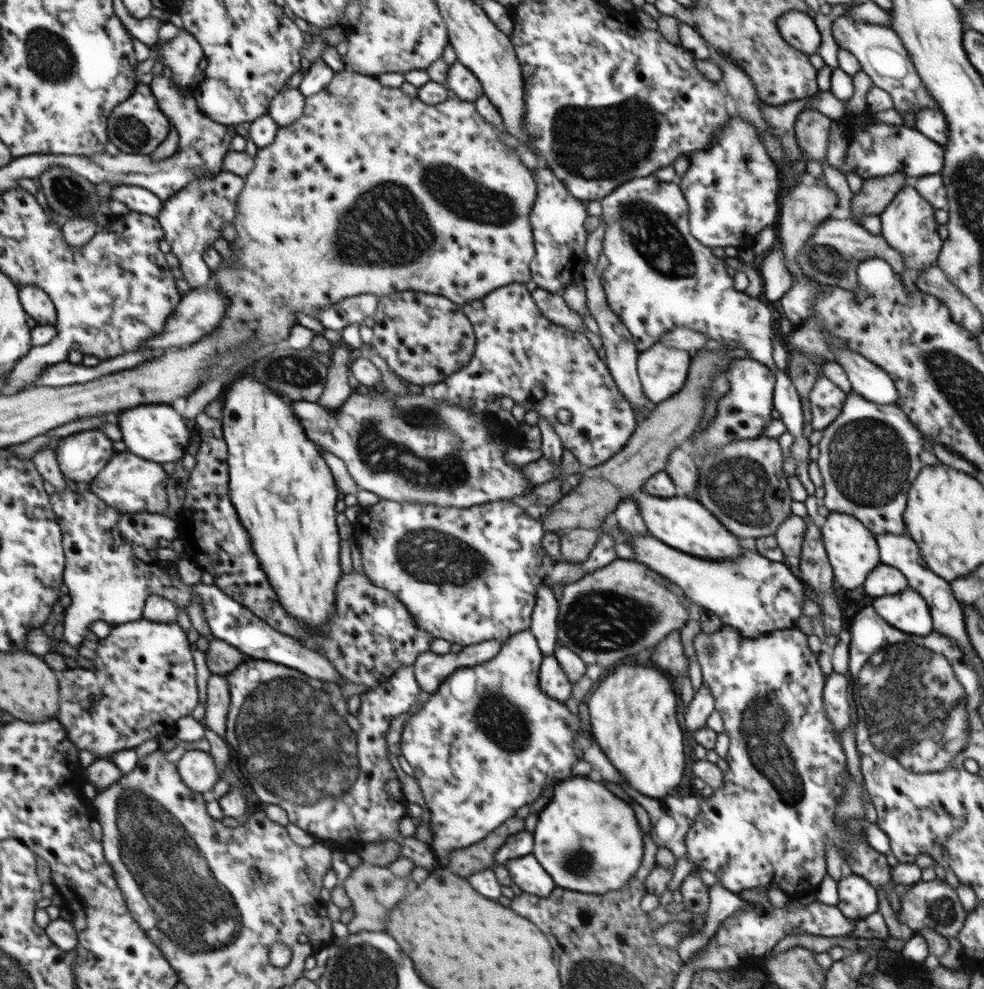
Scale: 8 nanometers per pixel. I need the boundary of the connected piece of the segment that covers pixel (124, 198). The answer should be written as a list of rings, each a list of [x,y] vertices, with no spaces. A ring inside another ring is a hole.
[[[118,184],[110,199],[126,204],[131,212],[147,214],[155,219],[163,207],[163,200],[160,200],[156,193],[138,185]]]

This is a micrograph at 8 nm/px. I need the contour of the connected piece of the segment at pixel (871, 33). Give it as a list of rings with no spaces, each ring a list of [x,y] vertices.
[[[845,14],[833,21],[831,29],[837,45],[856,56],[859,60],[860,70],[872,79],[873,85],[890,94],[894,102],[893,108],[902,115],[904,126],[916,128],[916,113],[919,108],[939,108],[924,86],[900,37],[890,27],[857,21]]]

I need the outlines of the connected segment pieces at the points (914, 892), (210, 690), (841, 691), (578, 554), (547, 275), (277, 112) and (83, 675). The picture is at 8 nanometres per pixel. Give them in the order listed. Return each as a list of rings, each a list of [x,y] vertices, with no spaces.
[[[939,879],[930,880],[927,883],[921,881],[907,887],[909,890],[900,898],[900,915],[896,915],[899,922],[907,924],[915,933],[919,932],[921,928],[928,926],[932,931],[938,932],[944,938],[957,938],[968,911],[960,902],[955,888],[948,885],[946,881]]]
[[[211,675],[207,681],[206,728],[224,738],[230,706],[229,682],[225,675]]]
[[[840,673],[825,677],[823,686],[823,705],[827,719],[837,732],[850,726],[850,704],[848,703],[848,680]]]
[[[574,528],[560,537],[561,560],[584,562],[599,539],[599,530],[594,528]]]
[[[544,162],[531,173],[537,186],[537,197],[529,214],[535,244],[535,255],[529,266],[531,280],[536,282],[538,289],[563,294],[569,284],[583,278],[582,271],[588,263],[584,249],[588,235],[584,226],[588,216],[587,202],[574,198]]]
[[[284,89],[269,102],[267,114],[278,124],[278,127],[290,126],[303,113],[305,96],[300,89]]]
[[[134,621],[111,627],[106,638],[93,645],[96,650],[95,669],[90,672],[67,668],[60,674],[60,722],[68,726],[71,741],[80,750],[93,752],[98,759],[108,759],[125,748],[136,748],[145,740],[160,735],[174,736],[176,722],[198,706],[196,666],[186,632],[178,622]]]

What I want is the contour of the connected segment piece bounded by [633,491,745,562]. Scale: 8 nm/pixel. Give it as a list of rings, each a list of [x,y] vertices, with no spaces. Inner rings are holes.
[[[637,492],[633,498],[637,502],[648,533],[674,550],[681,550],[709,561],[731,561],[743,555],[739,537],[729,530],[698,500],[688,497],[655,497]]]

